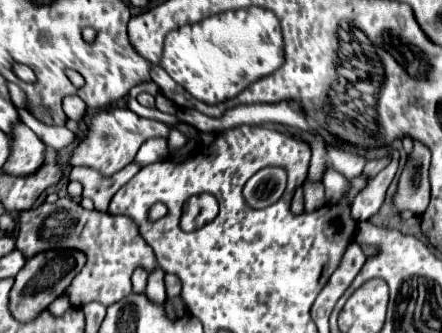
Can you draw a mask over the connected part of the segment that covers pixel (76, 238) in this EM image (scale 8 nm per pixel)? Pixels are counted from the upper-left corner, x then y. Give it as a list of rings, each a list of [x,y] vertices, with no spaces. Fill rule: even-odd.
[[[69,197],[57,203],[43,203],[39,209],[29,209],[19,213],[19,227],[23,229],[23,243],[29,243],[25,257],[33,257],[47,249],[79,249],[87,255],[83,271],[73,279],[65,291],[71,297],[73,307],[83,307],[91,301],[103,303],[105,307],[121,301],[131,293],[131,273],[135,267],[145,267],[147,271],[157,267],[153,249],[137,233],[137,225],[125,215],[109,215],[101,211],[87,211]]]

